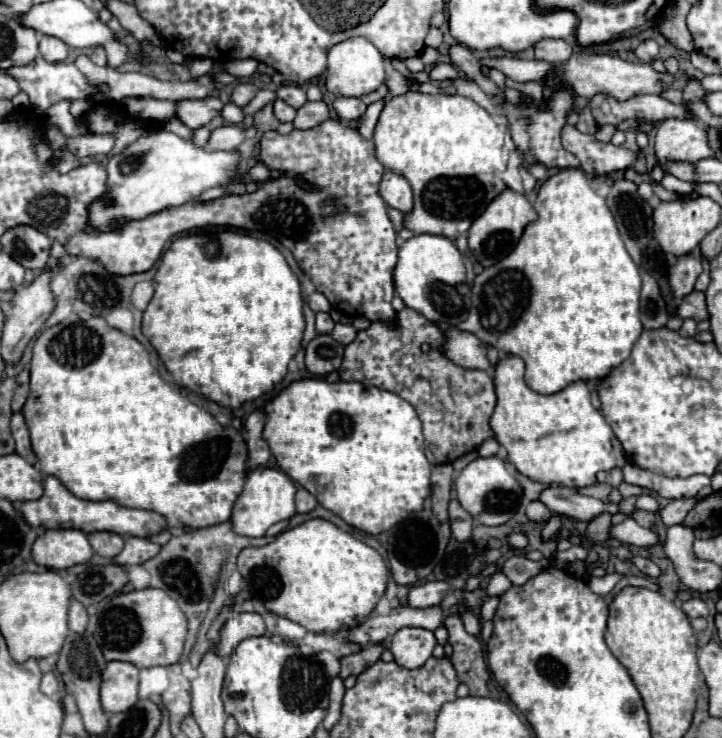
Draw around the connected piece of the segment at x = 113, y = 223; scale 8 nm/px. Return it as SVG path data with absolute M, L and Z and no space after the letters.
M152 128L150 134L140 136L136 142L132 142L130 146L126 146L124 152L114 154L112 158L108 158L108 196L104 200L98 200L90 206L90 224L96 230L112 230L132 218L146 218L148 214L172 208L172 206L182 206L186 202L196 200L204 190L212 188L212 186L224 186L232 180L236 180L238 174L238 164L242 160L238 150L216 150L216 152L208 152L206 144L210 138L210 130L208 128L198 128L190 140L184 140L180 136L176 136L174 132L166 132L164 128Z

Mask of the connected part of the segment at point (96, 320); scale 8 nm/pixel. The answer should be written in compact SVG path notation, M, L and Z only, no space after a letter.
M94 316L82 324L74 324L74 326L52 326L48 330L44 330L40 334L40 338L34 344L34 356L30 362L30 394L28 400L22 408L28 430L30 430L30 440L32 440L32 450L38 458L40 470L44 474L56 476L60 482L64 482L64 486L76 494L82 500L114 500L120 506L126 508L140 508L140 510L152 510L158 512L162 516L166 516L168 524L174 528L182 528L182 526L190 526L190 528L208 528L214 524L222 524L226 520L230 520L232 516L232 508L234 502L238 498L238 494L244 488L244 480L246 480L246 442L242 438L242 432L232 428L232 426L222 426L218 424L218 420L202 406L194 404L194 402L185 394L183 390L172 388L166 380L160 378L160 374L156 372L156 368L150 364L150 356L146 352L146 348L132 336L122 334L118 330L112 330L106 326L106 320L100 316Z

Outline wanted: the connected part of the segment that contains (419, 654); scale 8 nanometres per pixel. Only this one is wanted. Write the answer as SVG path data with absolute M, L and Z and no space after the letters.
M402 628L390 640L394 662L404 668L420 668L432 656L436 646L434 632L424 628Z

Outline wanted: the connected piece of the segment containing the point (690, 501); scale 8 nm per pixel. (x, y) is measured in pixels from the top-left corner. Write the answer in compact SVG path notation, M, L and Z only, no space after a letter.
M678 498L678 500L672 500L666 508L660 510L662 514L662 522L666 526L674 526L674 524L682 524L686 514L692 510L692 506L696 504L698 500L696 498Z

